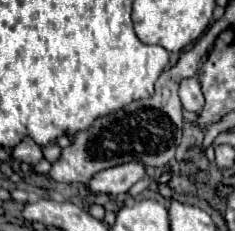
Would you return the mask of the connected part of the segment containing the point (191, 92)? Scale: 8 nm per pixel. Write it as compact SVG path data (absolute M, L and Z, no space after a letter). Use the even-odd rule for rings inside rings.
M184 78L180 82L180 100L182 100L182 106L190 112L200 112L202 110L204 96L202 96L198 78Z

